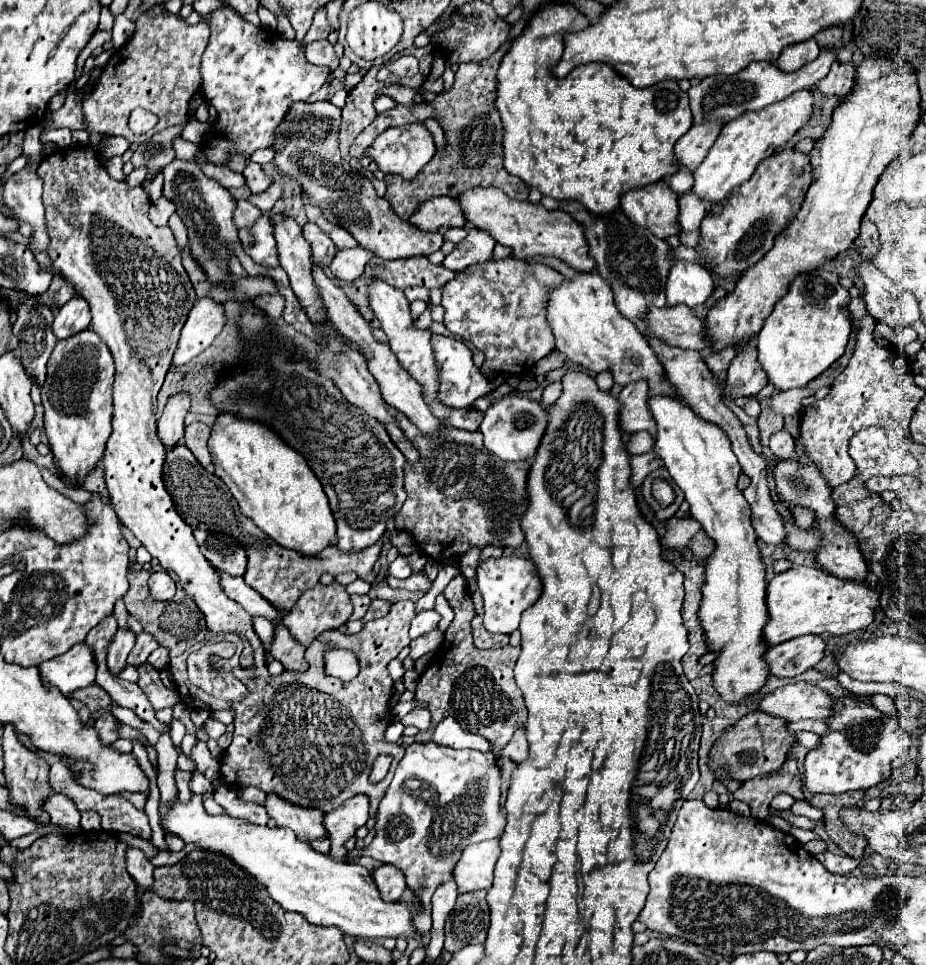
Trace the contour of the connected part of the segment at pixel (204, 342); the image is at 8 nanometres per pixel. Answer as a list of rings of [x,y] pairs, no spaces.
[[[209,297],[199,299],[187,317],[181,331],[181,339],[173,357],[175,365],[185,365],[199,353],[203,353],[225,327],[225,309]]]

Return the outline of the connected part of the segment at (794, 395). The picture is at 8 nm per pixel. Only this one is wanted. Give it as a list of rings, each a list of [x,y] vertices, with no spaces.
[[[806,387],[790,389],[773,395],[774,398],[770,399],[769,406],[778,413],[783,413],[785,417],[796,416],[798,409],[799,414],[802,412],[801,400],[814,394],[815,391]]]

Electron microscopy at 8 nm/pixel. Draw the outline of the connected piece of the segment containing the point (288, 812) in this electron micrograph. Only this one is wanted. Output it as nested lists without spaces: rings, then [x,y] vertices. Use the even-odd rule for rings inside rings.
[[[269,795],[265,801],[265,809],[279,827],[293,829],[293,833],[301,841],[327,837],[321,809],[297,807],[295,803],[285,803],[285,799],[281,799],[279,795]]]

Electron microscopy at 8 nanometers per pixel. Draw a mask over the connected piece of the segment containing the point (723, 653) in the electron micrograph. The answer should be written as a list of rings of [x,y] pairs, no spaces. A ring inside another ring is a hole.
[[[653,397],[649,401],[651,415],[657,425],[657,441],[653,445],[653,451],[663,459],[663,465],[667,467],[669,475],[673,477],[675,485],[685,493],[685,501],[689,503],[691,517],[697,519],[703,525],[705,535],[715,543],[715,549],[711,555],[705,557],[705,581],[701,587],[701,607],[699,607],[699,623],[705,633],[707,651],[717,653],[713,661],[713,689],[723,697],[723,701],[731,705],[739,705],[741,701],[749,699],[751,695],[759,693],[759,689],[765,685],[769,673],[769,667],[763,659],[765,651],[769,649],[763,639],[763,627],[769,621],[769,613],[765,607],[765,565],[761,561],[757,535],[751,525],[751,509],[745,501],[743,493],[737,489],[737,479],[741,473],[741,467],[737,463],[737,457],[731,451],[731,443],[727,435],[713,423],[703,421],[697,417],[689,405],[685,405],[679,399],[671,397]]]

